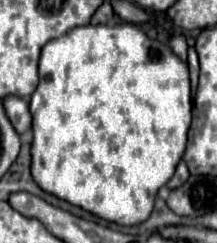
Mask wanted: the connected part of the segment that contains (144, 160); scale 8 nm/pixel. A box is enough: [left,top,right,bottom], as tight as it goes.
[29,24,192,226]

